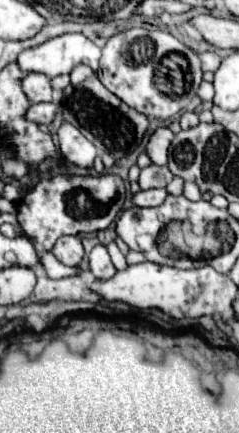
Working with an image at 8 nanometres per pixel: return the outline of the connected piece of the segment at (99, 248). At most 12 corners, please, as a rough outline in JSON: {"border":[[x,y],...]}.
{"border":[[103,245],[89,253],[91,273],[99,279],[111,279],[117,269]]}

